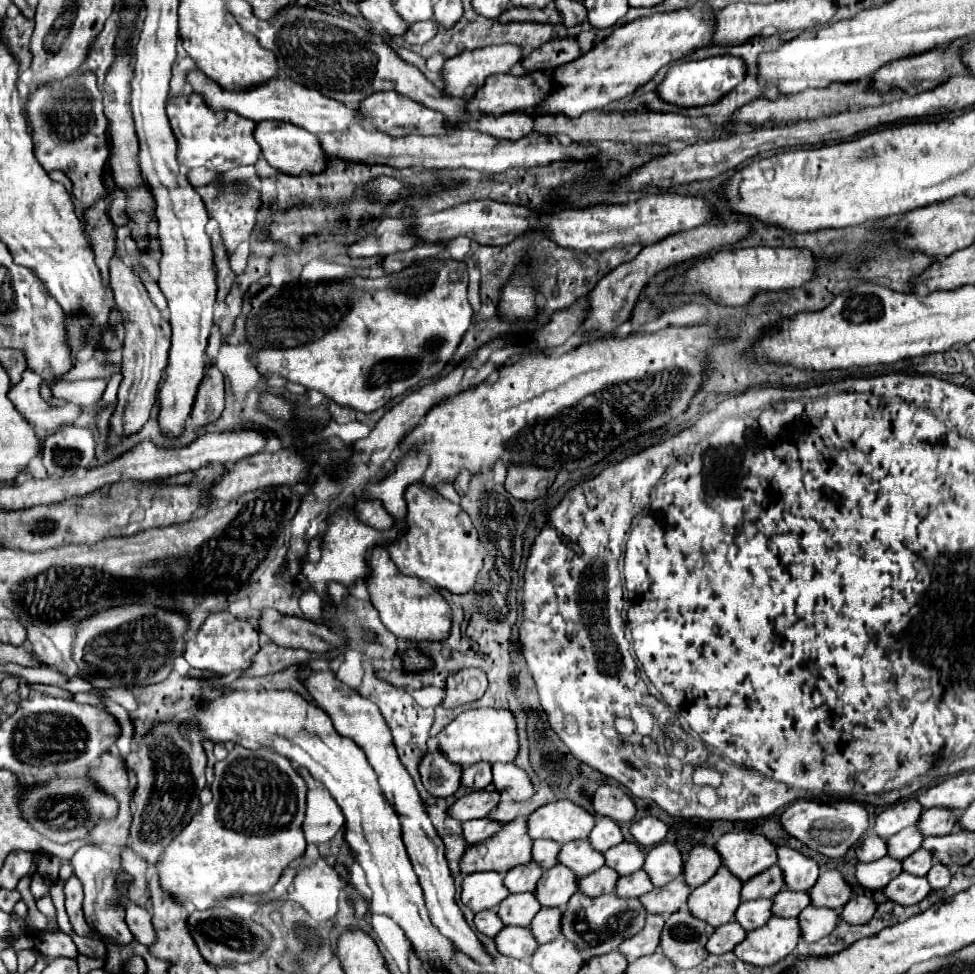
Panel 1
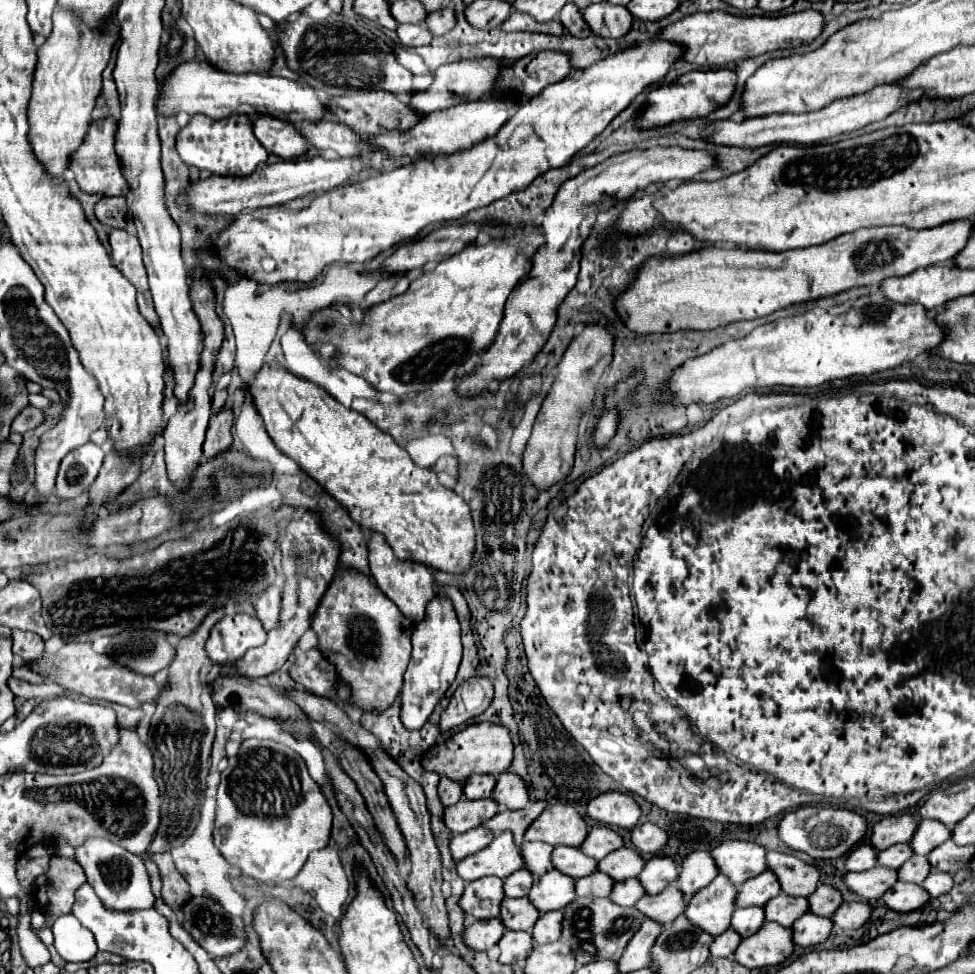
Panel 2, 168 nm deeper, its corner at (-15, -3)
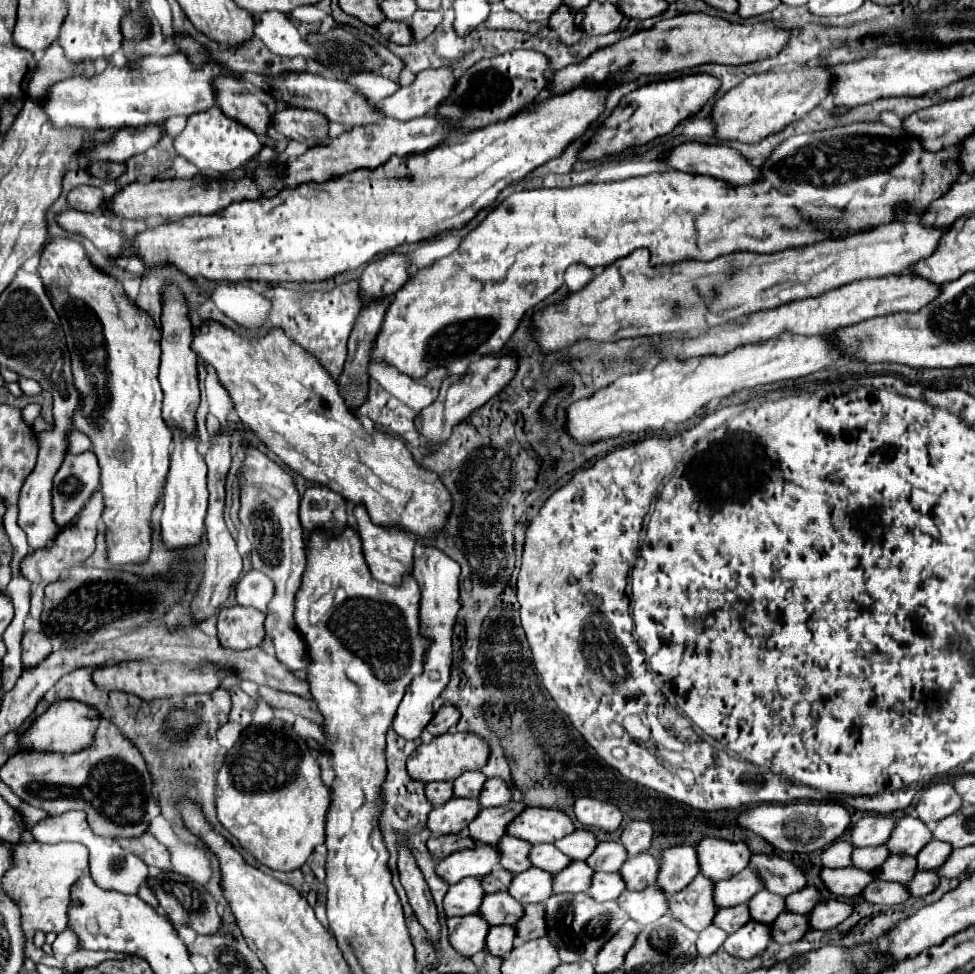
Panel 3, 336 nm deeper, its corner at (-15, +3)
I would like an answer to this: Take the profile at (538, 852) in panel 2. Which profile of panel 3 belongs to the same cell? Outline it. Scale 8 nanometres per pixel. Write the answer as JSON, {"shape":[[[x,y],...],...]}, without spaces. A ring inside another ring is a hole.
{"shape":[[[507,834],[507,838],[501,838],[497,848],[501,854],[501,866],[511,870],[513,874],[531,868],[531,860],[527,860],[527,850],[531,850],[529,842],[523,842],[521,838],[511,838]]]}

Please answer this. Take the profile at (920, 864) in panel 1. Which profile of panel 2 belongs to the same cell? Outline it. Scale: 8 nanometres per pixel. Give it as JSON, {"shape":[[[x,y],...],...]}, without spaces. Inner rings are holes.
{"shape":[[[911,856],[903,868],[897,870],[897,878],[901,882],[913,882],[913,884],[923,884],[927,874],[931,872],[931,866],[927,864],[925,856]]]}

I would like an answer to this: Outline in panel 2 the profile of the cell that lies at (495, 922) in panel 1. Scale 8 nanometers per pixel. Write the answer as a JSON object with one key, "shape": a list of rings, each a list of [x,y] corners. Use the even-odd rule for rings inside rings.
{"shape":[[[499,918],[475,920],[463,928],[463,942],[471,950],[483,952],[495,946],[503,932],[505,930],[503,930],[503,924],[499,924]]]}

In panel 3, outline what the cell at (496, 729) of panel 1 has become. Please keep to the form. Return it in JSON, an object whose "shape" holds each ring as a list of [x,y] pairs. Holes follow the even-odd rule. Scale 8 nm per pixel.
{"shape":[[[455,732],[455,734],[441,734],[435,736],[431,742],[421,744],[411,758],[407,760],[407,772],[411,778],[421,782],[433,782],[433,780],[449,780],[453,782],[467,770],[481,770],[489,760],[489,744],[485,738],[473,734],[473,732]]]}

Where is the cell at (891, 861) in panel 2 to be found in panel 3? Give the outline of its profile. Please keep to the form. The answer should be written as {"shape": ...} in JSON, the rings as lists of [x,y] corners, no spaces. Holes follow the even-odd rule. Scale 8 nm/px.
{"shape":[[[873,846],[873,848],[855,848],[853,850],[853,866],[861,870],[877,870],[885,860],[887,860],[889,850],[887,846]]]}

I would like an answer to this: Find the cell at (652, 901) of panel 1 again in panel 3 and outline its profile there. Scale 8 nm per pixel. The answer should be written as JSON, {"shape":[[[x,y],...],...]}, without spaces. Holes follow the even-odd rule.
{"shape":[[[649,886],[641,892],[629,892],[625,890],[625,894],[619,896],[619,906],[639,924],[649,924],[659,920],[661,916],[665,916],[669,912],[667,906],[667,894],[663,894],[659,890],[659,886]]]}

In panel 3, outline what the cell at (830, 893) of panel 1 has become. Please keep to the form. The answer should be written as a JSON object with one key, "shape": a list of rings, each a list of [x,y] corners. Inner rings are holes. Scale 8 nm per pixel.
{"shape":[[[805,886],[803,890],[791,894],[785,898],[787,900],[787,910],[797,912],[797,914],[809,914],[821,900],[821,892],[817,886]]]}

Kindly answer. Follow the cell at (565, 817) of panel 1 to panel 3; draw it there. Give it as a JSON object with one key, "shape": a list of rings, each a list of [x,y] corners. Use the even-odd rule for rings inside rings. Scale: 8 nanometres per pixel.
{"shape":[[[539,806],[525,808],[507,826],[507,834],[515,838],[523,838],[531,844],[557,842],[559,838],[565,838],[567,834],[573,832],[575,832],[573,820],[565,812],[553,808],[539,808]]]}

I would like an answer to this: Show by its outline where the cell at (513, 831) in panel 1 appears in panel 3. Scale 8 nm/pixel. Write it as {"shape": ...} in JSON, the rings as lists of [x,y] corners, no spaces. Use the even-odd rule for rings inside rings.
{"shape":[[[491,844],[459,850],[437,864],[437,874],[451,884],[467,876],[487,876],[499,864],[499,850]]]}

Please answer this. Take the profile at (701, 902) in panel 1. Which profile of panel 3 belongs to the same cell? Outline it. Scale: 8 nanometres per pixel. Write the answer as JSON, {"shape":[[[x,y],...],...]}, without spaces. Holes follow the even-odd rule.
{"shape":[[[699,874],[687,888],[669,898],[671,914],[695,932],[711,926],[719,910],[713,900],[713,884],[715,882]]]}

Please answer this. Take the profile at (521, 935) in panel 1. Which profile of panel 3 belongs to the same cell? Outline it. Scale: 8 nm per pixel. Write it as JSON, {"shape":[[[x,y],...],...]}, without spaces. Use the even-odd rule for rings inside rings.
{"shape":[[[491,926],[487,934],[489,952],[503,958],[503,954],[509,954],[513,950],[513,942],[515,942],[515,926]]]}

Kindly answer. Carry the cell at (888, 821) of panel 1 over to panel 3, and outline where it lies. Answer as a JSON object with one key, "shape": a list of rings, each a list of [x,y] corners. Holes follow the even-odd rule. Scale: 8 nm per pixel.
{"shape":[[[875,814],[875,816],[865,816],[861,818],[849,838],[853,842],[853,846],[863,848],[863,846],[879,846],[885,844],[887,838],[891,838],[895,830],[895,818],[893,816],[883,816],[883,814]]]}

